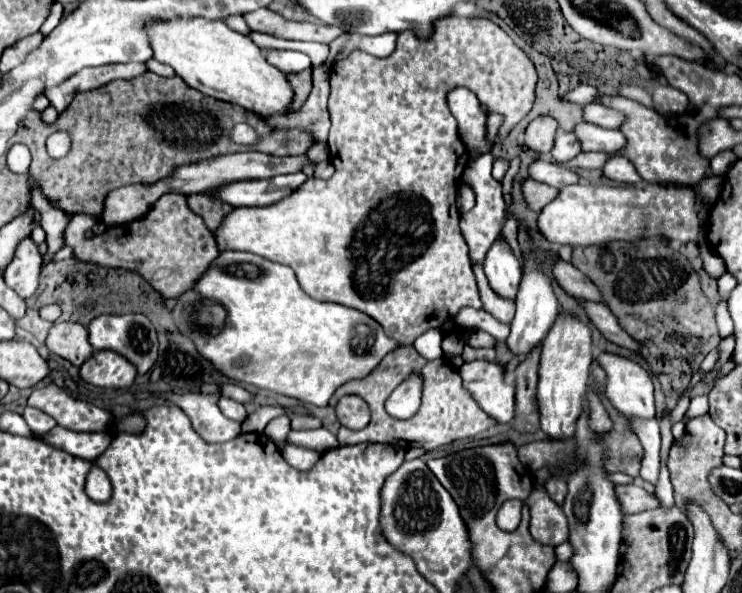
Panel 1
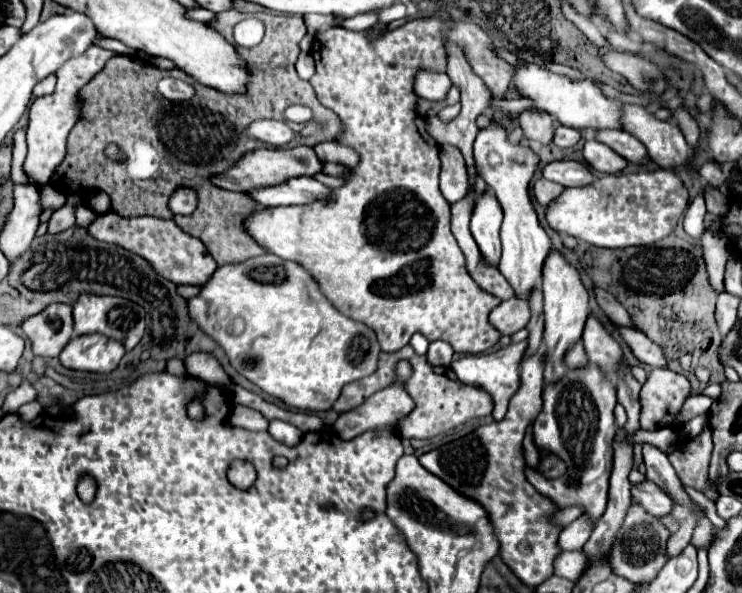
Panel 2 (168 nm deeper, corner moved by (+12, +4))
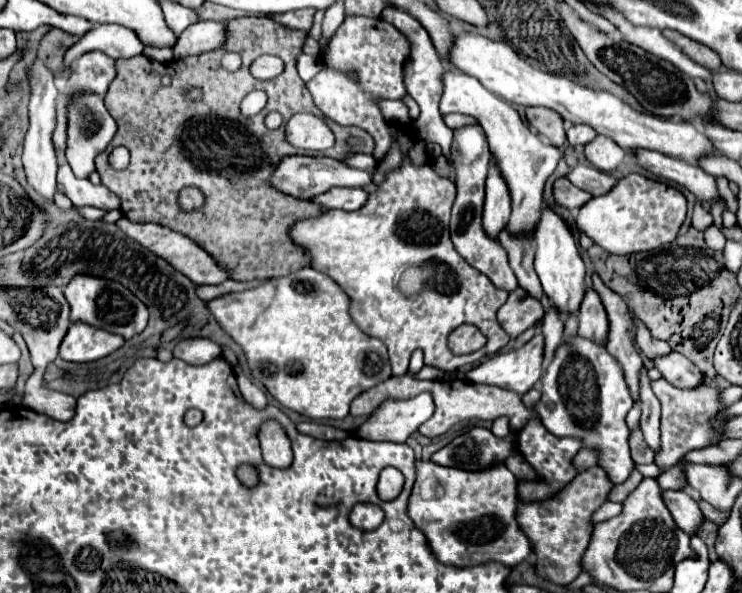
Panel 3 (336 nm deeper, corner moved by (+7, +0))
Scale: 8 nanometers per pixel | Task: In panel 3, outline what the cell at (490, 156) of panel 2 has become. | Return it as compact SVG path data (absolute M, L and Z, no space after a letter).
M445 71L441 81L443 81L443 95L439 111L443 115L447 113L471 115L483 127L489 141L489 149L497 159L497 165L501 167L501 173L509 183L509 191L513 195L513 213L509 219L509 231L513 231L513 235L525 231L525 235L531 237L533 223L537 223L537 215L543 203L543 185L557 167L557 161L563 157L563 151L559 147L545 143L545 139L533 135L529 127L523 125L519 113L507 101L485 89L475 77L469 77L465 73Z

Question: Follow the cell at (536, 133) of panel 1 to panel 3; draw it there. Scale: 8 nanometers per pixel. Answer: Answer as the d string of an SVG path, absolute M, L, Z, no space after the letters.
M527 107L527 121L541 135L545 135L551 145L561 147L567 141L565 129L563 129L563 119L555 111L545 109L545 107Z

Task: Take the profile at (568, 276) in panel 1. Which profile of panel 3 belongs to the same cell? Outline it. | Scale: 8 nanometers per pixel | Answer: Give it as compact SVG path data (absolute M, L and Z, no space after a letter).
M635 319L635 325L637 325L637 345L643 351L643 355L647 355L649 359L655 359L655 357L663 357L663 355L671 353L671 347L663 341L653 339L649 329L639 319Z

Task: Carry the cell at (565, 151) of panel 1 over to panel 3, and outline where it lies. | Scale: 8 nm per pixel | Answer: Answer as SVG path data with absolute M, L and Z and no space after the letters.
M571 125L571 127L567 127L567 141L571 145L585 145L595 135L597 135L597 131L589 125Z

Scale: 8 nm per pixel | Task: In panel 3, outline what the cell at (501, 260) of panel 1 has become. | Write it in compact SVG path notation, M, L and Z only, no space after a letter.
M491 161L489 173L487 173L487 197L485 197L485 211L483 211L483 227L489 235L497 237L497 231L505 227L511 215L511 195L509 187L497 167L495 161Z

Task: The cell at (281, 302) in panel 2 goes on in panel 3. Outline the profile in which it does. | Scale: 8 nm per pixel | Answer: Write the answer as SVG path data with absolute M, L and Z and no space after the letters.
M307 267L289 277L267 279L261 287L213 299L209 309L243 347L253 379L261 381L281 405L311 419L345 419L357 395L391 377L387 347L355 325L349 315L349 301L349 295L331 277Z

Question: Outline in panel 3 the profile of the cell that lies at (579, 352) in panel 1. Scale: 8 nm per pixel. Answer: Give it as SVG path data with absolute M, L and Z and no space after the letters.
M543 205L541 217L533 229L533 243L535 243L535 271L539 275L543 291L563 315L575 313L577 307L581 305L581 295L585 293L585 265L581 261L569 225L547 205Z

